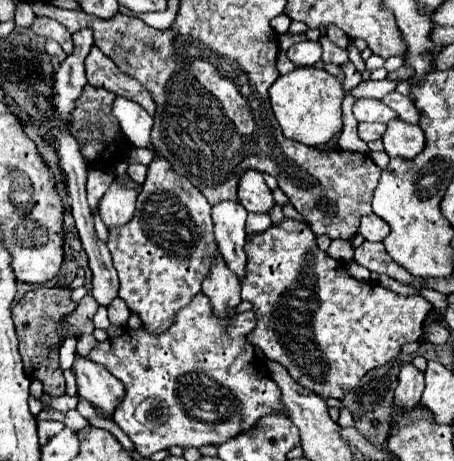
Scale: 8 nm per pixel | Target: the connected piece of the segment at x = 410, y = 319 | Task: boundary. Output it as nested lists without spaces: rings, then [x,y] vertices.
[[[286,217],[264,233],[250,235],[244,251],[246,275],[242,279],[242,301],[250,301],[256,313],[256,327],[246,335],[246,341],[260,347],[268,359],[282,363],[292,379],[322,397],[342,399],[370,369],[398,357],[404,343],[418,341],[420,327],[432,309],[420,295],[396,295],[378,283],[372,287],[348,275],[342,261],[316,245],[316,235],[306,221]]]

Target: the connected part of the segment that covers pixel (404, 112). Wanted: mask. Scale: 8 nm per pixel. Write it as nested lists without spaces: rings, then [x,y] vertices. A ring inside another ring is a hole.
[[[392,91],[386,97],[382,97],[382,103],[388,105],[390,109],[394,109],[402,121],[406,121],[406,123],[418,123],[416,107],[412,105],[412,101],[408,97],[400,95],[398,91]]]

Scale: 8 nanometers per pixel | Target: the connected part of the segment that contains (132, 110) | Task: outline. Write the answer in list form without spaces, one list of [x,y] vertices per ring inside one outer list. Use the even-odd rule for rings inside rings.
[[[116,95],[112,103],[112,115],[118,119],[120,129],[134,147],[148,147],[148,137],[152,129],[152,115],[128,97]]]

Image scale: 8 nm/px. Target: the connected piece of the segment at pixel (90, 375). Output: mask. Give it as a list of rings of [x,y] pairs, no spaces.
[[[76,355],[72,373],[78,383],[78,395],[100,407],[106,415],[112,415],[124,397],[124,385],[104,365],[82,355]]]

